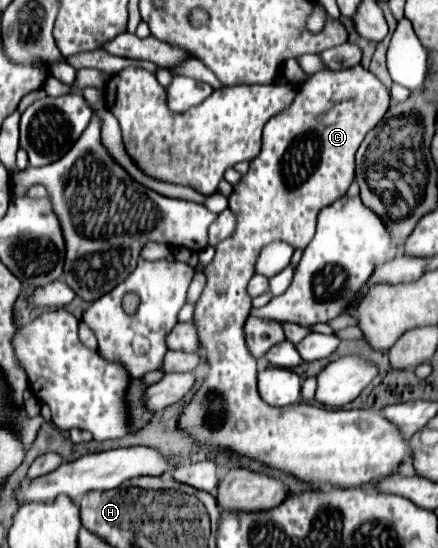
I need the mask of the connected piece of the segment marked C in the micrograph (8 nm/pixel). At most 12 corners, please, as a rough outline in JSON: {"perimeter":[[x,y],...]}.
{"perimeter":[[322,70],[264,126],[194,320],[180,426],[312,488],[412,458],[372,410],[272,408],[244,342],[260,250],[306,248],[390,106]]}

